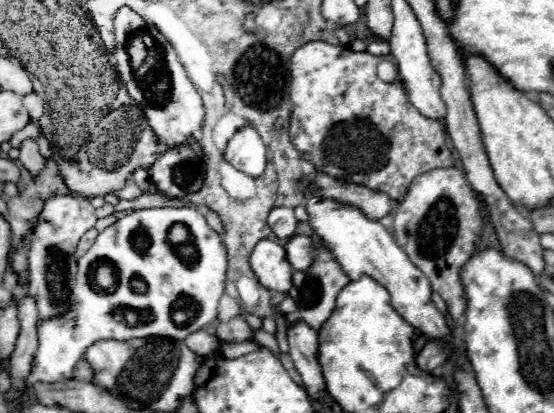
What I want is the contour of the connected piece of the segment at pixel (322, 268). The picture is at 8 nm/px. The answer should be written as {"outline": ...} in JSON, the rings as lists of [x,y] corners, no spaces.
{"outline":[[[320,243],[320,247],[316,249],[316,261],[308,271],[296,271],[294,273],[294,285],[288,291],[288,295],[296,301],[298,305],[298,317],[312,327],[314,331],[320,331],[320,327],[326,323],[326,319],[332,315],[334,311],[334,303],[338,293],[342,291],[342,287],[350,281],[346,277],[346,273],[340,269],[340,265],[336,265],[336,259],[328,253],[328,249]]]}

